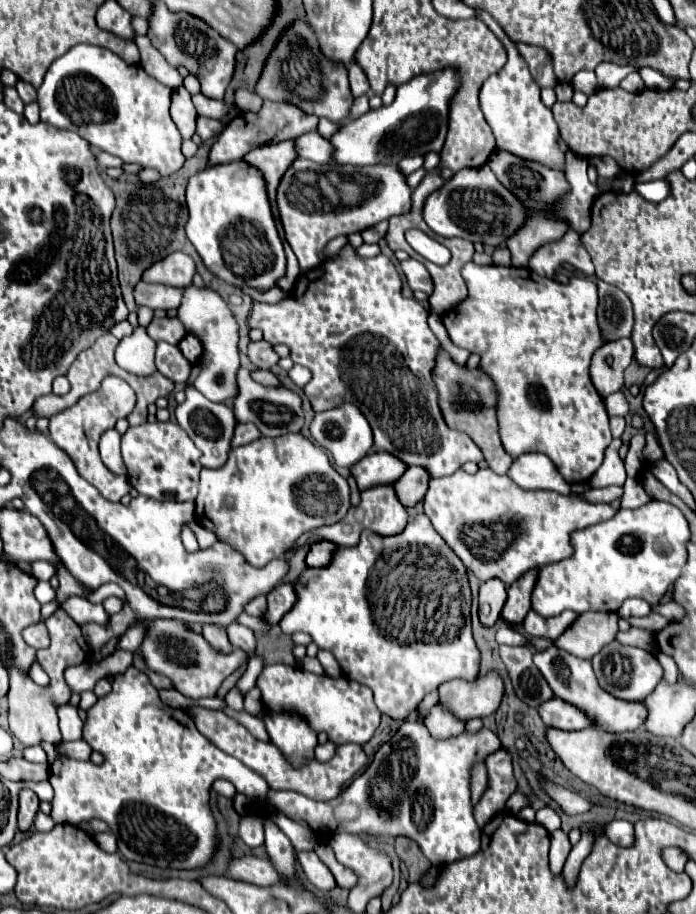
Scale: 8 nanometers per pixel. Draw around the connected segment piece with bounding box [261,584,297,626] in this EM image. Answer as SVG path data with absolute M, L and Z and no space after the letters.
M281 584L277 588L273 588L267 594L267 610L261 616L261 620L265 620L269 626L277 626L279 620L285 616L285 612L291 610L293 602L295 602L295 592L291 584Z

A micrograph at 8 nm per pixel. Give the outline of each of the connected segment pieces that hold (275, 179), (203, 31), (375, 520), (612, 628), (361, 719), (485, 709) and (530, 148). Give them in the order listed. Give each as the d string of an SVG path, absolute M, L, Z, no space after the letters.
M291 140L273 144L273 146L261 146L261 148L251 150L249 154L245 154L245 162L249 162L253 168L261 170L269 198L275 198L277 184L295 158L297 158L297 154L295 154Z
M153 2L147 22L147 38L163 54L163 58L171 66L185 66L189 74L193 74L201 82L201 94L213 100L223 100L225 88L229 86L233 76L237 46L233 46L233 42L227 42L227 38L221 38L221 34L217 34L217 30L213 30L201 18L185 12L173 12L161 2Z
M375 486L375 488L369 488L361 494L361 502L359 506L351 508L349 514L333 524L333 526L323 526L321 530L317 530L317 534L323 538L323 540L329 540L333 542L335 546L353 546L359 542L359 534L361 530L373 530L375 534L383 534L383 536L393 536L393 534L401 534L401 530L405 530L407 526L407 510L399 504L397 496L395 496L395 490L393 486Z
M581 614L575 622L561 634L561 638L553 640L553 646L567 650L569 654L591 660L603 646L615 640L617 634L617 616L613 614Z
M273 664L265 666L255 684L261 690L261 700L269 712L275 714L297 714L303 718L317 734L325 732L335 744L365 744L371 740L373 732L379 726L381 712L373 702L373 692L367 686L361 686L345 676L317 676L305 672L297 666Z
M495 672L485 678L479 676L475 682L453 680L439 686L441 706L449 706L449 710L453 710L453 714L457 714L463 722L493 714L499 708L501 694L503 680Z
M477 10L477 12L479 12L479 20L483 20L503 42L509 56L507 64L497 74L489 76L479 92L479 104L487 124L491 126L497 138L497 148L517 154L519 158L525 158L525 160L541 162L543 166L563 170L565 152L559 148L559 128L553 118L553 112L541 102L541 96L539 96L541 88L531 78L525 60L519 56L515 44L507 38L507 34L499 28L499 24L493 18L489 18L487 12L483 10Z

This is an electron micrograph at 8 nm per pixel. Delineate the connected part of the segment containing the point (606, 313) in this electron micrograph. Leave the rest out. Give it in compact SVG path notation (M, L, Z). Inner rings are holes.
M599 280L599 310L597 320L605 342L613 342L633 332L633 308L631 300L615 286Z

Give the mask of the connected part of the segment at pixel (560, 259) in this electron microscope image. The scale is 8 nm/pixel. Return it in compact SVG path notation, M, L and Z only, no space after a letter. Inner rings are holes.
M569 230L559 242L553 244L545 244L541 246L529 260L529 268L545 278L553 278L553 272L561 266L561 264L571 264L577 270L581 270L587 276L595 276L595 268L591 264L589 254L585 252L585 248L579 242L579 234Z

